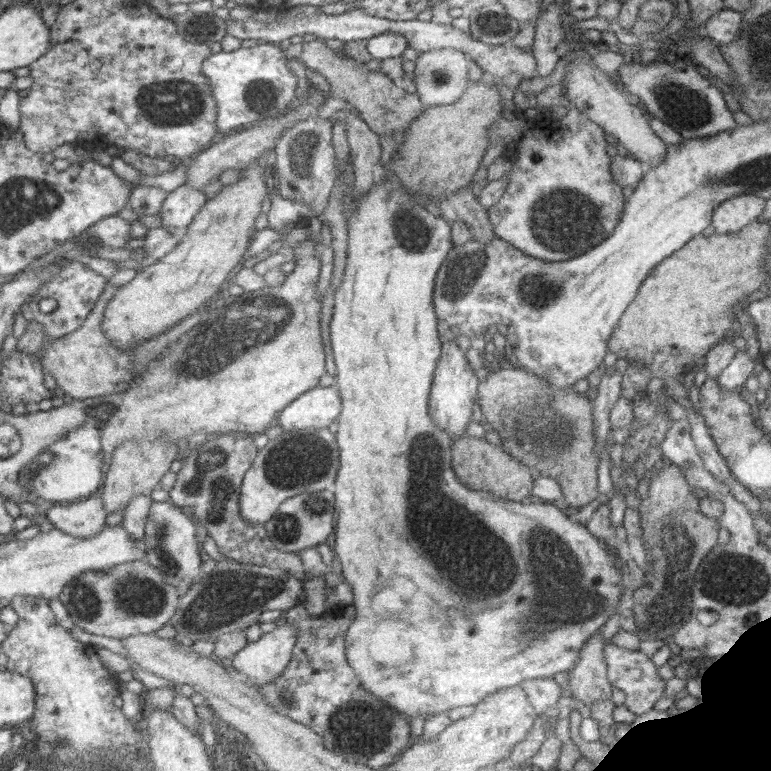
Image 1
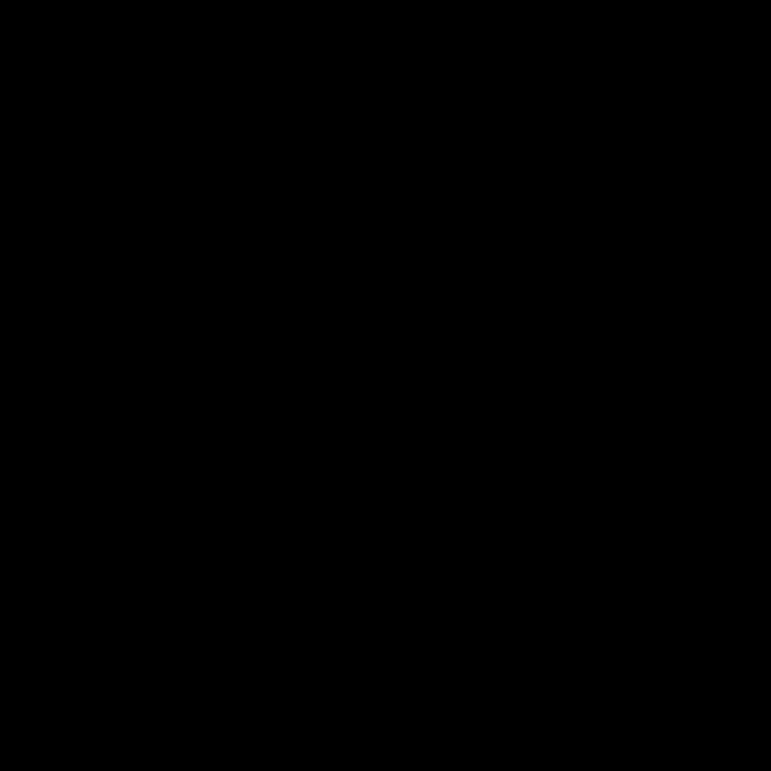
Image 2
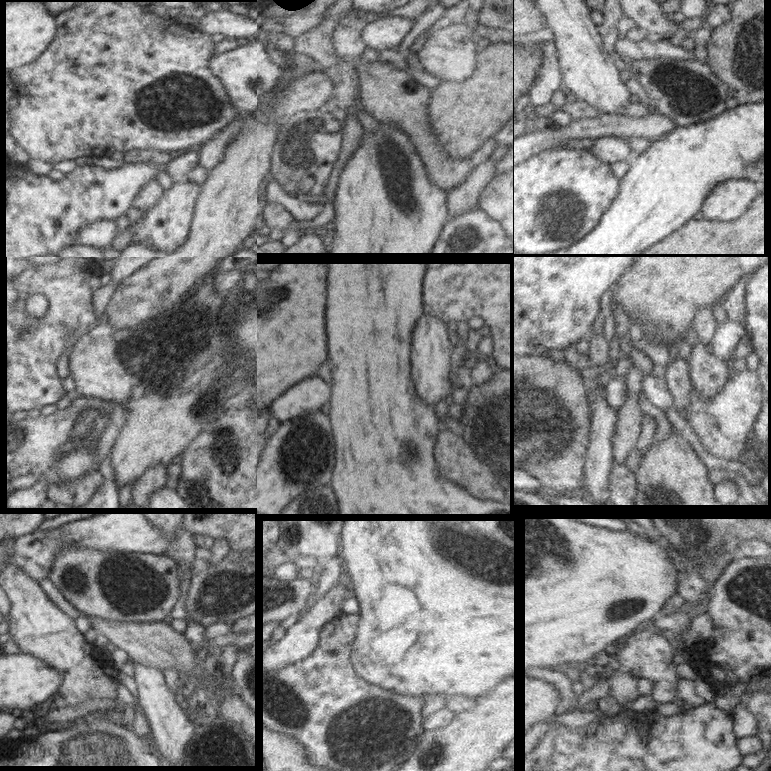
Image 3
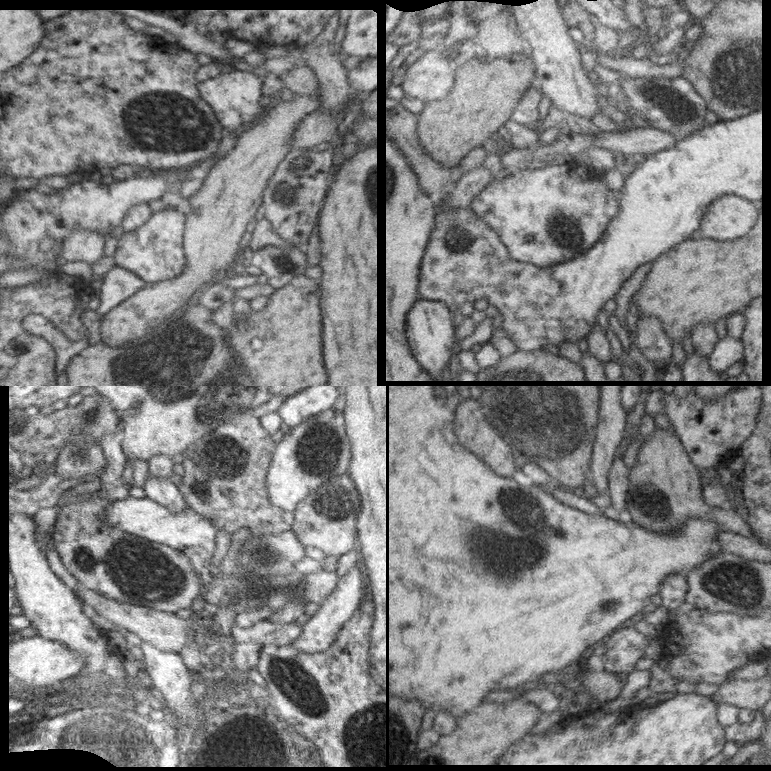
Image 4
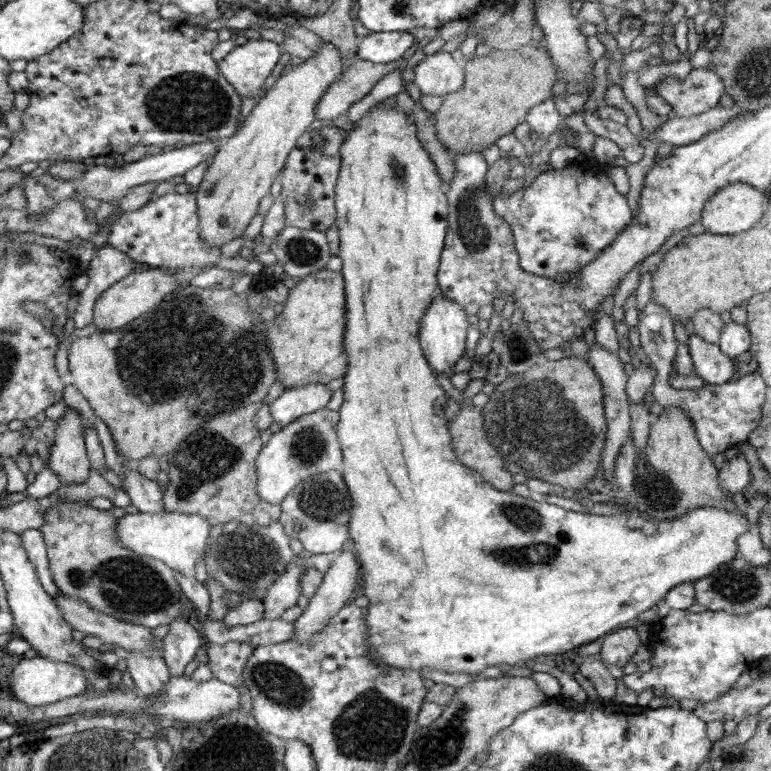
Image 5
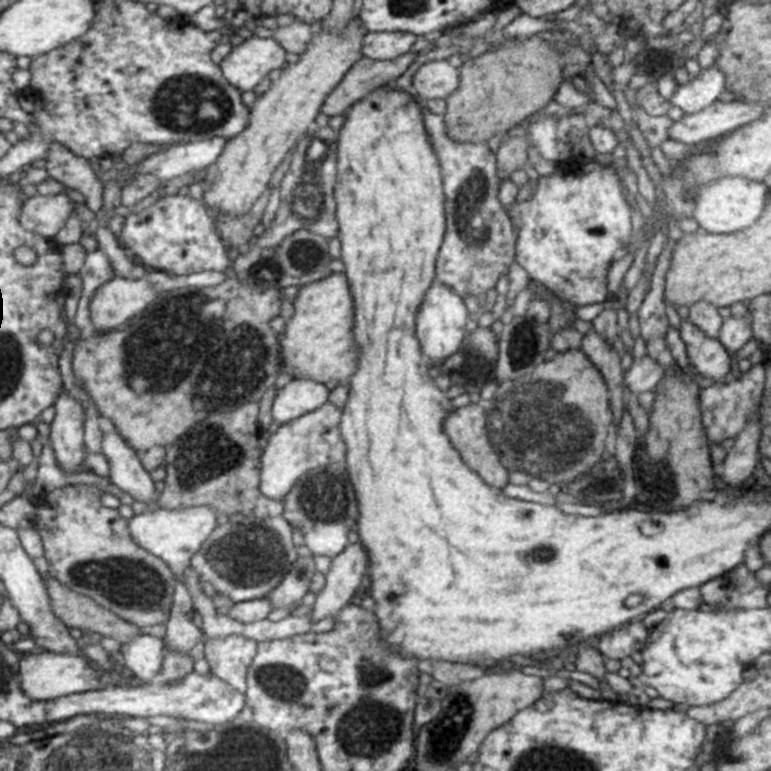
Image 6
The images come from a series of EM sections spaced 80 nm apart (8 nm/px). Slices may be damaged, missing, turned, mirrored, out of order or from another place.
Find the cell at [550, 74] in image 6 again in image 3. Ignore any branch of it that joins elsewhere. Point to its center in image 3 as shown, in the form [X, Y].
[465, 116]

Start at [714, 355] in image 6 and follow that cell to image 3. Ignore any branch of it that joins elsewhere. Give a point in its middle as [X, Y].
[708, 375]

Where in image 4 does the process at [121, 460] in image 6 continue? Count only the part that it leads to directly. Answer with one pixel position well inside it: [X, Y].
[162, 490]

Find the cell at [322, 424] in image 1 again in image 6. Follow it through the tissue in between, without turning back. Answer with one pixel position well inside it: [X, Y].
[299, 398]

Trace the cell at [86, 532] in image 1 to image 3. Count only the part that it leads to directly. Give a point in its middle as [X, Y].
[76, 494]

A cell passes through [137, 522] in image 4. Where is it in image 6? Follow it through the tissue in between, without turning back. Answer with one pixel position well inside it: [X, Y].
[175, 536]

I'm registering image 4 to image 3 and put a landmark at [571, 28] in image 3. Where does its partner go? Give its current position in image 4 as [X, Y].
[551, 45]

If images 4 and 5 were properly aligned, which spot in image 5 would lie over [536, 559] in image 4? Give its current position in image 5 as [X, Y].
[540, 561]

